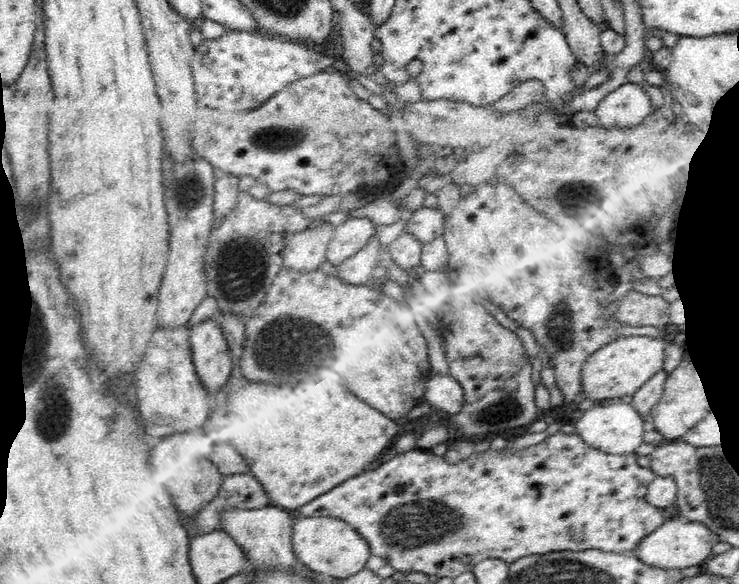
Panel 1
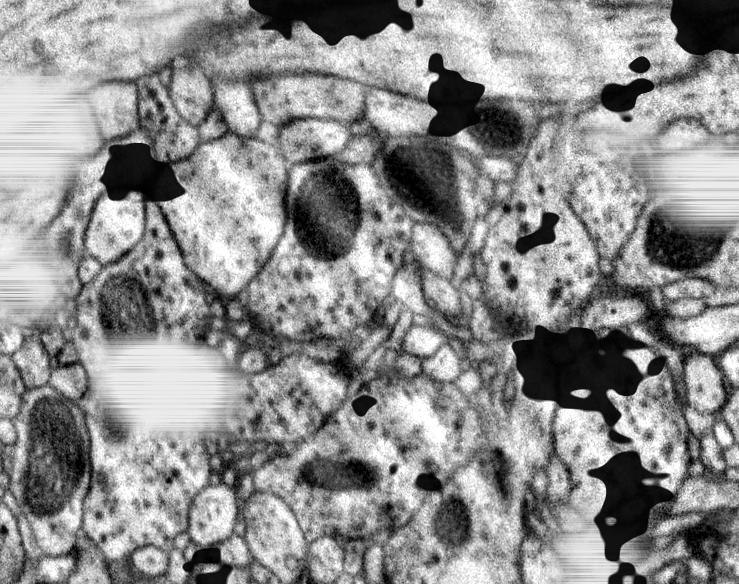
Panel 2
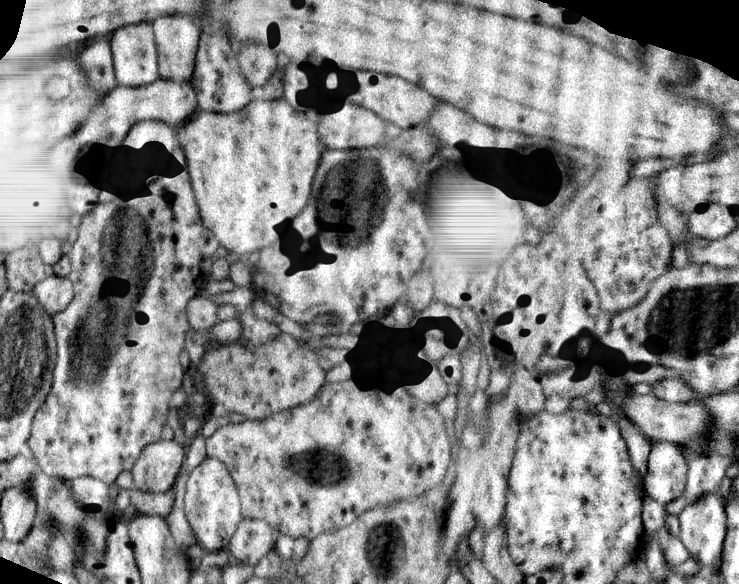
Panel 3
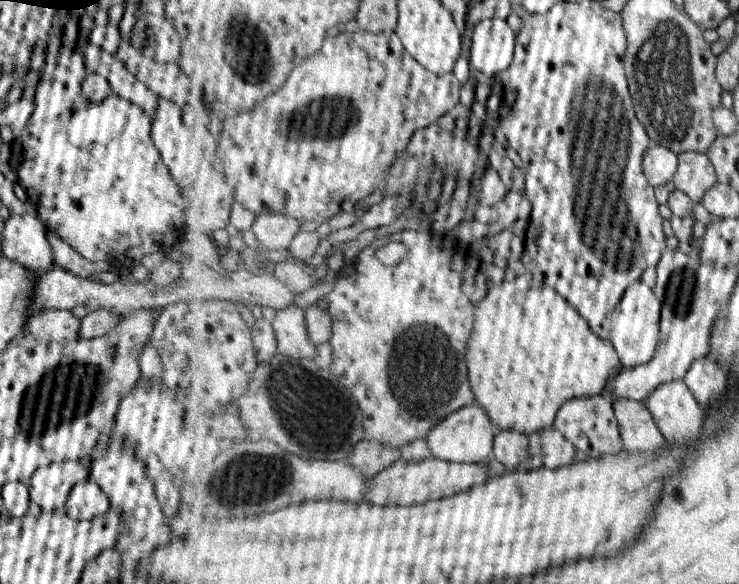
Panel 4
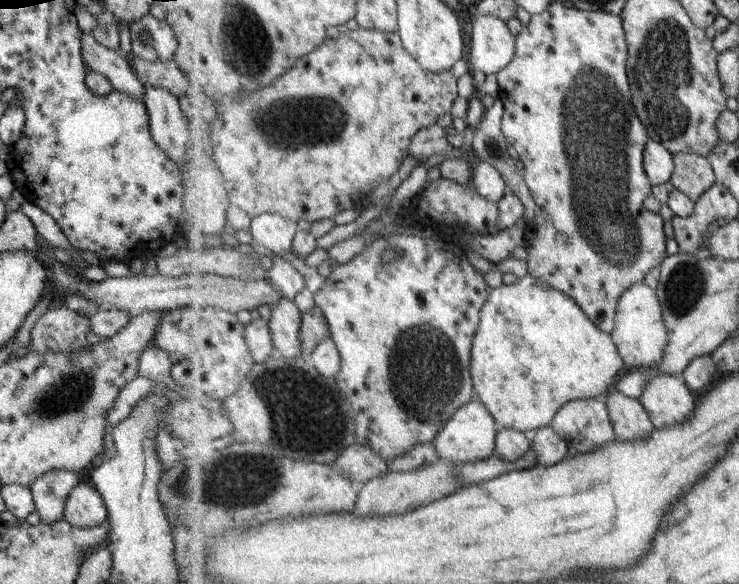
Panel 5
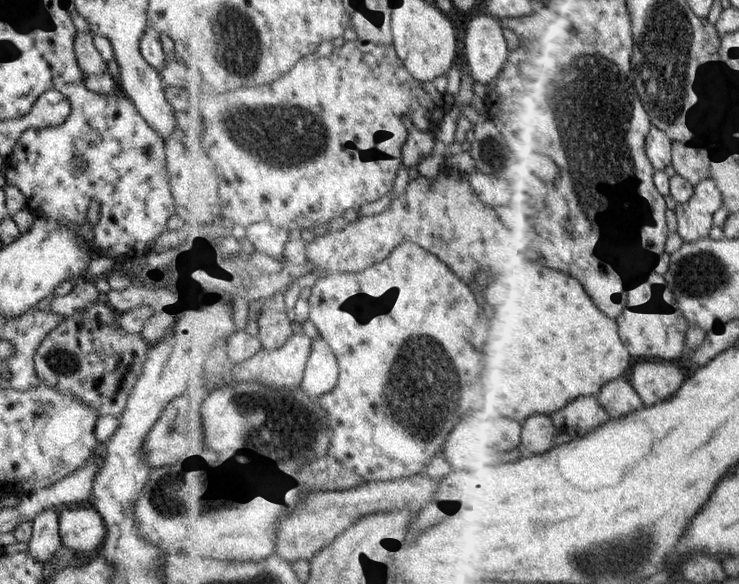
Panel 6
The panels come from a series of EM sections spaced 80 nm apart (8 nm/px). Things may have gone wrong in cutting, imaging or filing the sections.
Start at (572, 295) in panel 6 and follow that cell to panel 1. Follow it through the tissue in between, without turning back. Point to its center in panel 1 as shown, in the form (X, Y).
(300, 435)

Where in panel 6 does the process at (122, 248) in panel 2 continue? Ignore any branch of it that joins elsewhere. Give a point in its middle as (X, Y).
(653, 327)

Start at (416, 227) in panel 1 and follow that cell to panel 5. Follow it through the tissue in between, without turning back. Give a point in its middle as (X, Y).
(276, 233)

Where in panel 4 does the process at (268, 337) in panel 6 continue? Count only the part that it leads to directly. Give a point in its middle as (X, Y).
(293, 340)

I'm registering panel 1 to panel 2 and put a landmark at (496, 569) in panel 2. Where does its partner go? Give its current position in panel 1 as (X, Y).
(628, 149)

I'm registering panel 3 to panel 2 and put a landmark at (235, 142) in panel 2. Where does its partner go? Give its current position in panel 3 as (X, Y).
(282, 111)

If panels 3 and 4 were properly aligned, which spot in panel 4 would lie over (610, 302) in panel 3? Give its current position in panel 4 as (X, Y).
(145, 379)

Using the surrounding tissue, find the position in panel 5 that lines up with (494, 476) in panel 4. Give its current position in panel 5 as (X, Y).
(494, 476)

